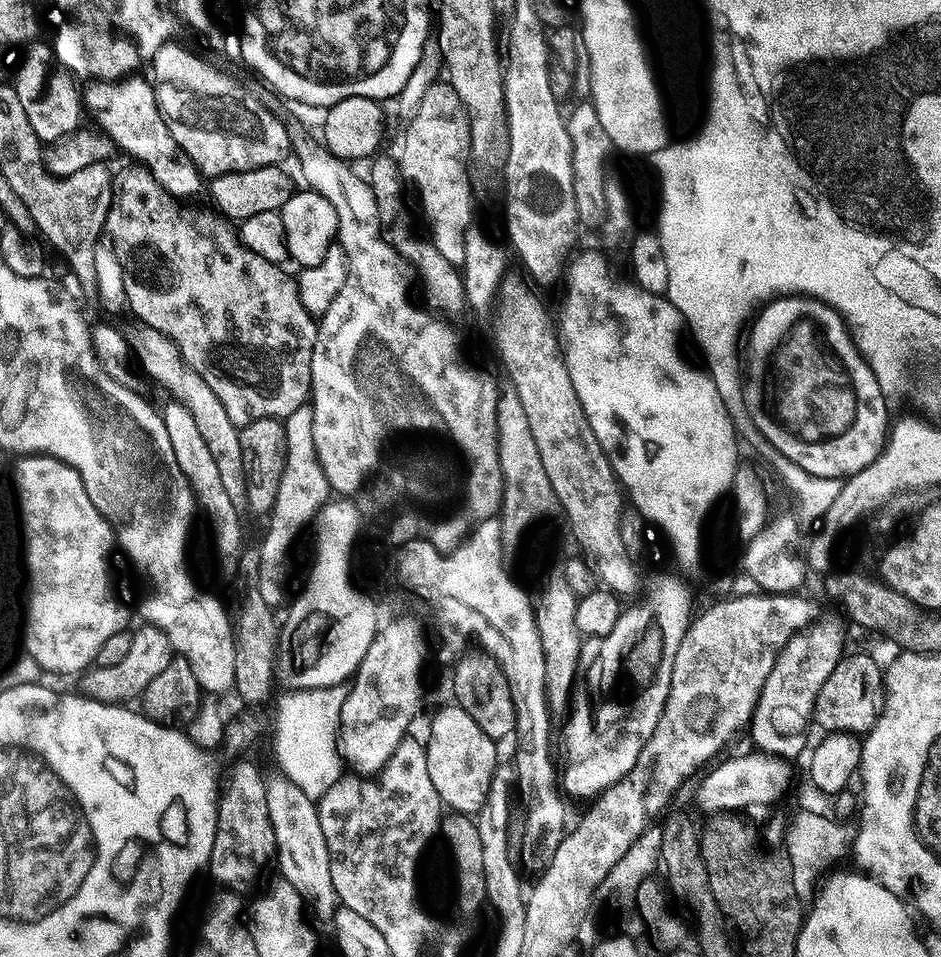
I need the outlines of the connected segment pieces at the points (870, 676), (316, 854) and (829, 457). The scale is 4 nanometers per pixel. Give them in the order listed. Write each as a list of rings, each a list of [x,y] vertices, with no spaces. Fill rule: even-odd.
[[[864,652],[841,656],[839,662],[830,670],[830,678],[822,682],[818,698],[814,702],[812,718],[815,727],[830,732],[854,732],[867,734],[876,725],[880,710],[884,707],[884,673],[882,664]]]
[[[283,776],[267,781],[266,808],[274,829],[276,854],[281,879],[292,886],[312,906],[317,916],[327,921],[333,917],[336,907],[336,891],[330,875],[329,850],[322,835],[313,797]]]
[[[793,294],[779,297],[759,309],[758,315],[751,321],[750,331],[746,336],[746,375],[743,377],[742,383],[744,385],[744,405],[753,426],[765,436],[776,450],[780,450],[786,458],[790,458],[791,462],[797,463],[802,470],[808,471],[810,475],[826,477],[832,482],[839,481],[841,478],[852,476],[855,472],[861,472],[863,468],[870,466],[870,462],[877,460],[884,448],[886,437],[890,431],[889,401],[878,386],[878,378],[874,378],[870,366],[856,349],[856,344],[851,338],[843,317],[833,311],[828,304],[823,304],[821,300]]]

